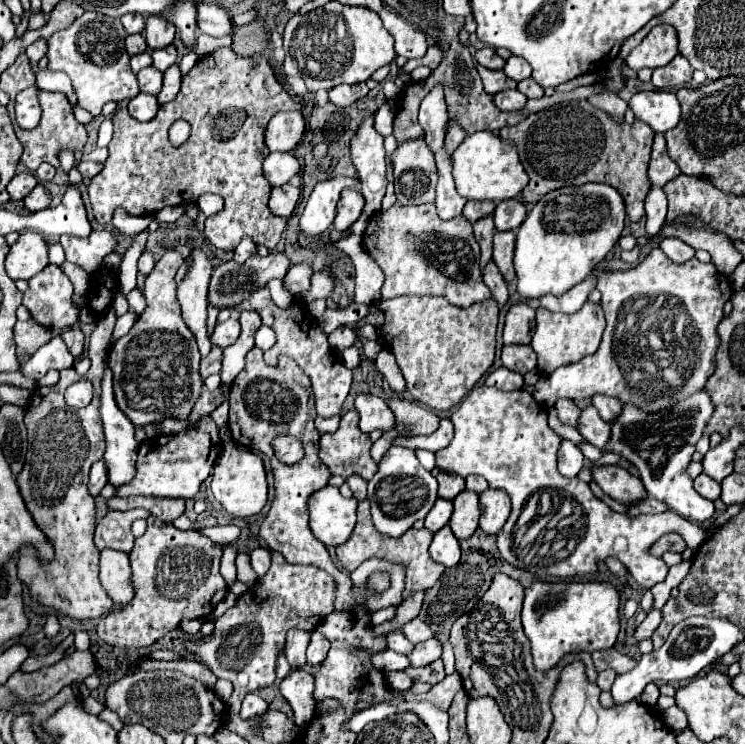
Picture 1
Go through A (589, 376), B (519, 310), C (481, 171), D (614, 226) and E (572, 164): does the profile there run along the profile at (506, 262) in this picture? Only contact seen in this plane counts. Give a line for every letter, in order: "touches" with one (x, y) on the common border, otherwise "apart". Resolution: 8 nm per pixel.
A: apart
B: apart
C: apart
D: touches (513, 254)
E: apart

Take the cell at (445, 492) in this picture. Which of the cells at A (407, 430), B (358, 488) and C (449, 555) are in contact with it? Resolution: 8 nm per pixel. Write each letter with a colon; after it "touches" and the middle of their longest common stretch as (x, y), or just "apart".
A: apart
B: apart
C: apart

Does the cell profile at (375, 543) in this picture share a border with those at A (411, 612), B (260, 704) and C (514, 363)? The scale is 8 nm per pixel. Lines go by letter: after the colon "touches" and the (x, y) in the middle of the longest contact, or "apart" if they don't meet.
A: touches (414, 592)
B: apart
C: apart

